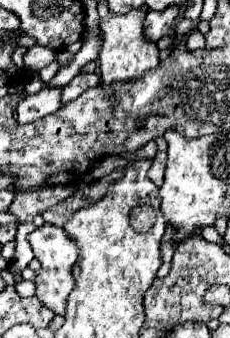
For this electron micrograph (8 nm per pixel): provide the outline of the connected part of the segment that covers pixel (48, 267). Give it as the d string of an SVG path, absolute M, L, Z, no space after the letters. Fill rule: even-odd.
M43 224L35 232L31 232L29 234L29 242L31 242L31 248L35 252L35 258L41 262L41 270L39 270L37 280L35 280L35 284L37 284L37 298L47 308L51 308L55 314L65 314L67 296L69 296L69 292L75 286L75 280L71 276L71 266L77 260L79 248L77 248L75 240L69 238L63 228L57 228L57 226L51 226L51 224Z

